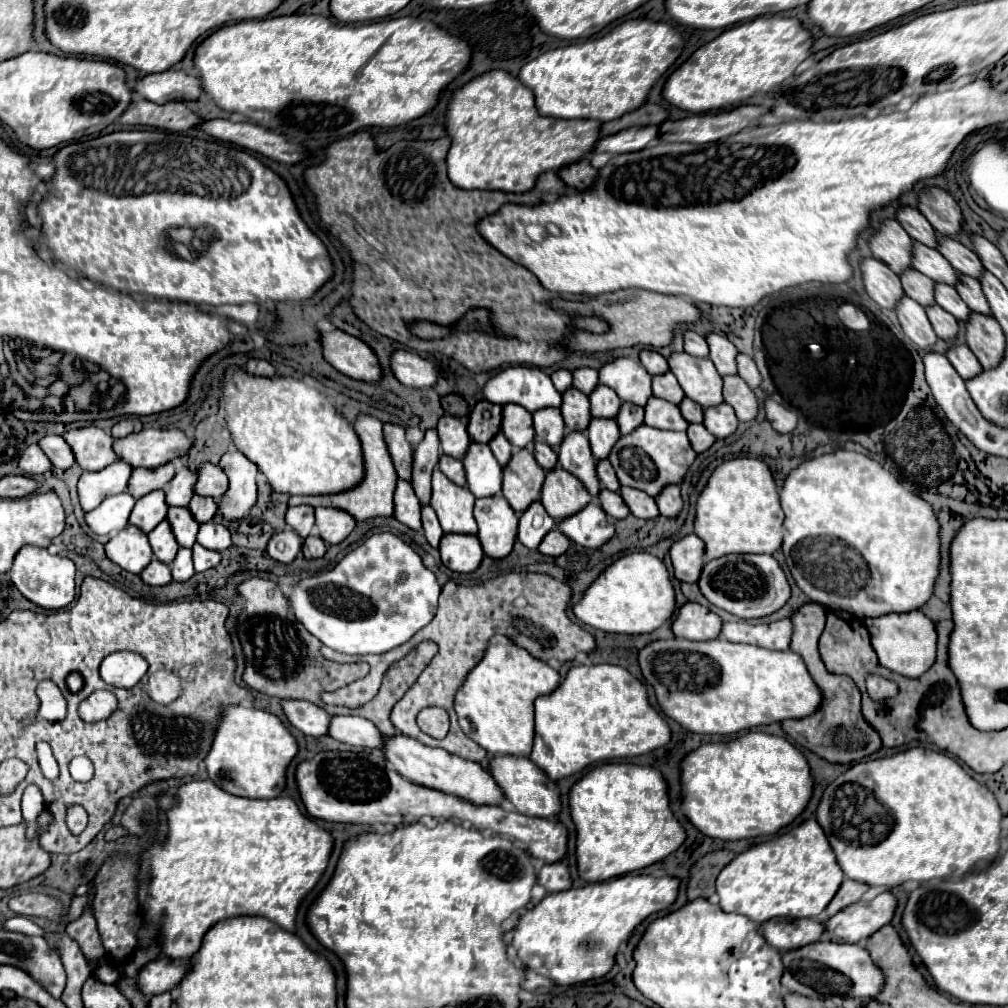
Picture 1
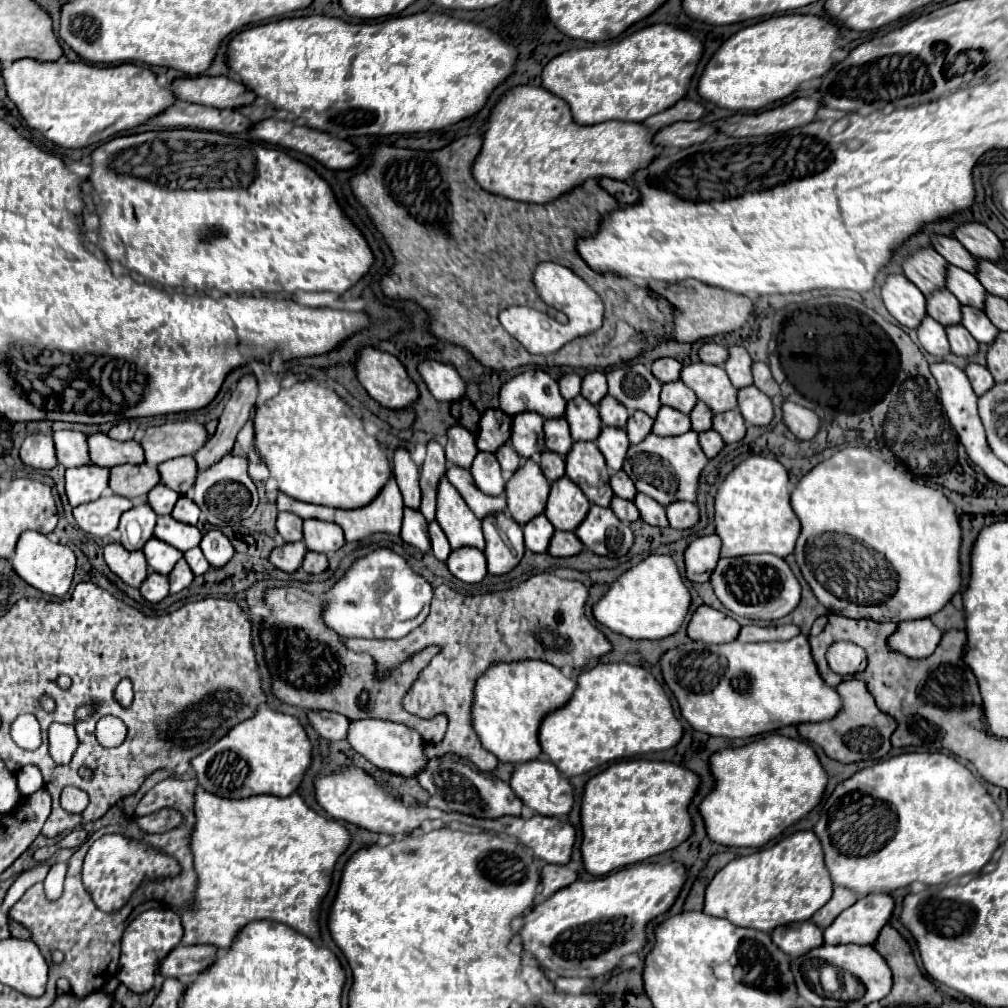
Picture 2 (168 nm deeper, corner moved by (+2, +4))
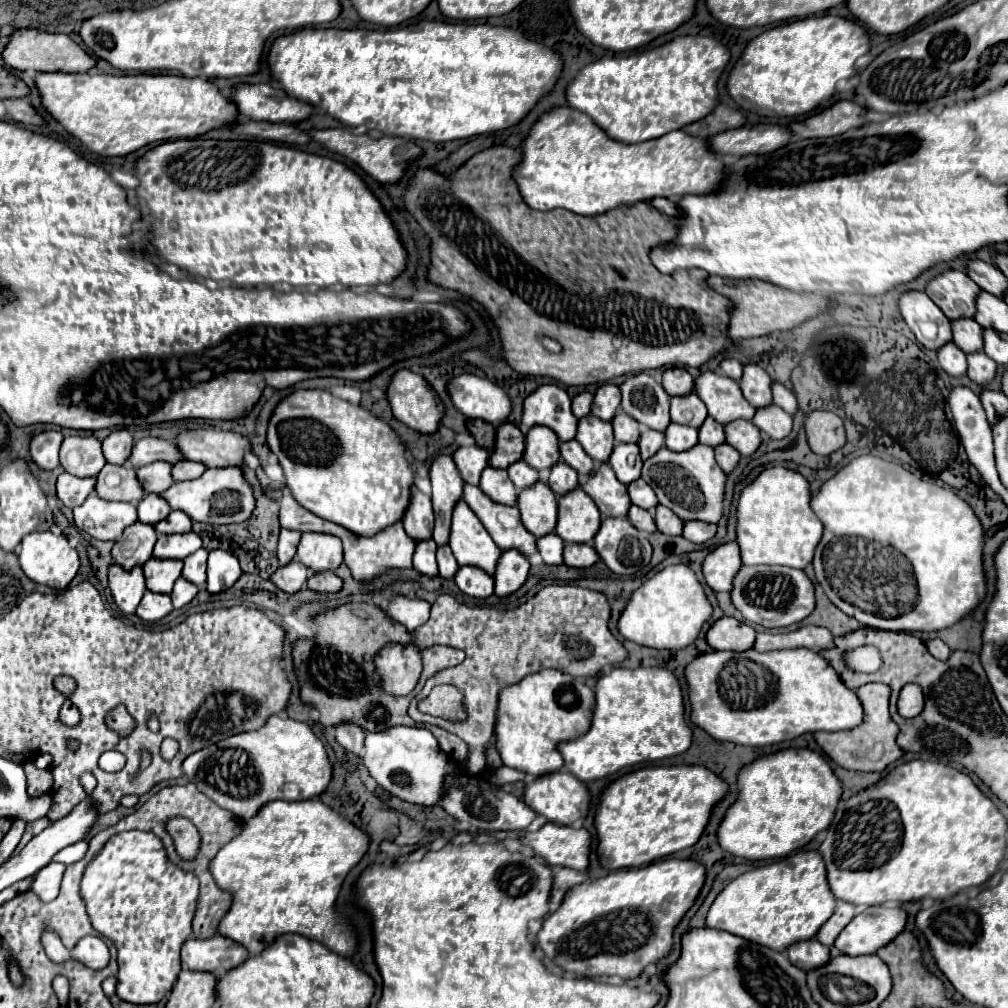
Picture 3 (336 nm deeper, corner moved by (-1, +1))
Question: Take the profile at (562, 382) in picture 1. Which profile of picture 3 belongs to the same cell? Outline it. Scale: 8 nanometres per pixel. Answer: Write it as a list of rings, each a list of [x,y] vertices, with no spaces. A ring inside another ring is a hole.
[[[580,392],[572,398],[572,412],[576,418],[586,416],[590,412],[590,404],[592,404],[592,394],[590,392]]]

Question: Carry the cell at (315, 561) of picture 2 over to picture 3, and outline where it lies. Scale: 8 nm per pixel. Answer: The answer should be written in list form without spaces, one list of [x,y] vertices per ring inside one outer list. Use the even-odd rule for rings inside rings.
[[[324,570],[324,572],[316,572],[308,578],[308,588],[316,590],[316,592],[338,592],[342,588],[342,580],[334,572]]]

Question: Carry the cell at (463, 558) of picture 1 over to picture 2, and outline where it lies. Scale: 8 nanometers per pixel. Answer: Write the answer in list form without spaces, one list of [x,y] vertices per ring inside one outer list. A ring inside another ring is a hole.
[[[461,547],[447,559],[449,571],[463,583],[479,583],[487,575],[487,561],[479,549]]]

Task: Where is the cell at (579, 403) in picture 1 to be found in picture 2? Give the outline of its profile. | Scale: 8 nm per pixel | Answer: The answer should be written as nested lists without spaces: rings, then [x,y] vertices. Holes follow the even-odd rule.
[[[575,397],[567,403],[567,423],[571,427],[573,441],[595,441],[597,433],[601,433],[601,419],[595,405],[585,401],[585,397]]]

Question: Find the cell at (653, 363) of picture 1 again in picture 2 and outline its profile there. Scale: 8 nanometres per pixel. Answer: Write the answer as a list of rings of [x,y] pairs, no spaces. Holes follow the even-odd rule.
[[[665,357],[665,359],[657,359],[651,367],[653,375],[661,381],[661,383],[671,383],[671,381],[677,381],[679,375],[681,375],[681,369],[683,365],[671,357]]]

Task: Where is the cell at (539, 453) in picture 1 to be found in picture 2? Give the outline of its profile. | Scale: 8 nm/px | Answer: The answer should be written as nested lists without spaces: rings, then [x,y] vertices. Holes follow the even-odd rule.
[[[543,451],[541,453],[541,469],[549,481],[557,481],[565,475],[565,459],[561,459],[557,453]]]

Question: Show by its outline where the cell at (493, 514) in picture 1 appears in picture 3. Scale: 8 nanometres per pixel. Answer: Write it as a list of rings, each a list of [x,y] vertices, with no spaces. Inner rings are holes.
[[[514,548],[502,550],[494,572],[494,594],[508,596],[516,592],[526,580],[528,568],[530,568],[530,562],[524,554],[520,554]]]

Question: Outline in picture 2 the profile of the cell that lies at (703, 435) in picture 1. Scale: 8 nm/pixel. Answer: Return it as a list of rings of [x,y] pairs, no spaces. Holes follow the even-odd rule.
[[[713,429],[711,431],[705,431],[705,433],[699,433],[699,443],[701,443],[701,447],[703,447],[703,451],[705,451],[705,455],[709,459],[717,457],[719,451],[725,447],[721,435],[717,431],[713,431]]]

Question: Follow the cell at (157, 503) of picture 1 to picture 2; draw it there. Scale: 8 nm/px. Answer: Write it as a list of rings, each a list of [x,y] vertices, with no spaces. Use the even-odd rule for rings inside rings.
[[[141,503],[129,509],[119,523],[119,531],[121,531],[119,543],[131,551],[143,549],[143,545],[153,537],[155,521],[157,521],[157,515],[153,513],[153,509],[149,509],[147,503]]]

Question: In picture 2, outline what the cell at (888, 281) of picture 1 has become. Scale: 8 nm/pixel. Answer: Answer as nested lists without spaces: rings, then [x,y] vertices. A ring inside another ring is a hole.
[[[889,275],[883,289],[883,303],[889,313],[909,329],[919,329],[925,319],[925,295],[905,277],[905,275]]]

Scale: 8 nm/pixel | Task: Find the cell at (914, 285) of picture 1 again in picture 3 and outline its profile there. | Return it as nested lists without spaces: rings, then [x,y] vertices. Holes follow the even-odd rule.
[[[960,318],[950,320],[952,324],[952,336],[958,348],[962,348],[966,354],[982,350],[982,326],[974,318]]]

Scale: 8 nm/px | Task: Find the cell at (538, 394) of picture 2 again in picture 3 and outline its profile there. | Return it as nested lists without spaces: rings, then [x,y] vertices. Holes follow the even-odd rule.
[[[544,384],[524,398],[522,424],[544,424],[552,428],[560,440],[572,440],[576,436],[576,416],[570,412],[570,396],[566,390]]]

